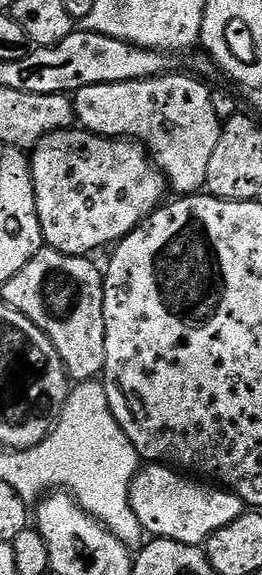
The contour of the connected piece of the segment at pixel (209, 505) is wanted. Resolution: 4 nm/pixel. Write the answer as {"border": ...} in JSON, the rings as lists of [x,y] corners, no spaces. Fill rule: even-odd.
{"border":[[[162,464],[144,465],[131,479],[131,491],[128,492],[127,499],[131,502],[142,529],[151,538],[168,538],[174,542],[197,547],[202,547],[207,539],[212,538],[221,528],[225,528],[225,524],[233,524],[233,520],[237,520],[245,513],[245,503],[232,490],[196,480],[186,473]]]}

